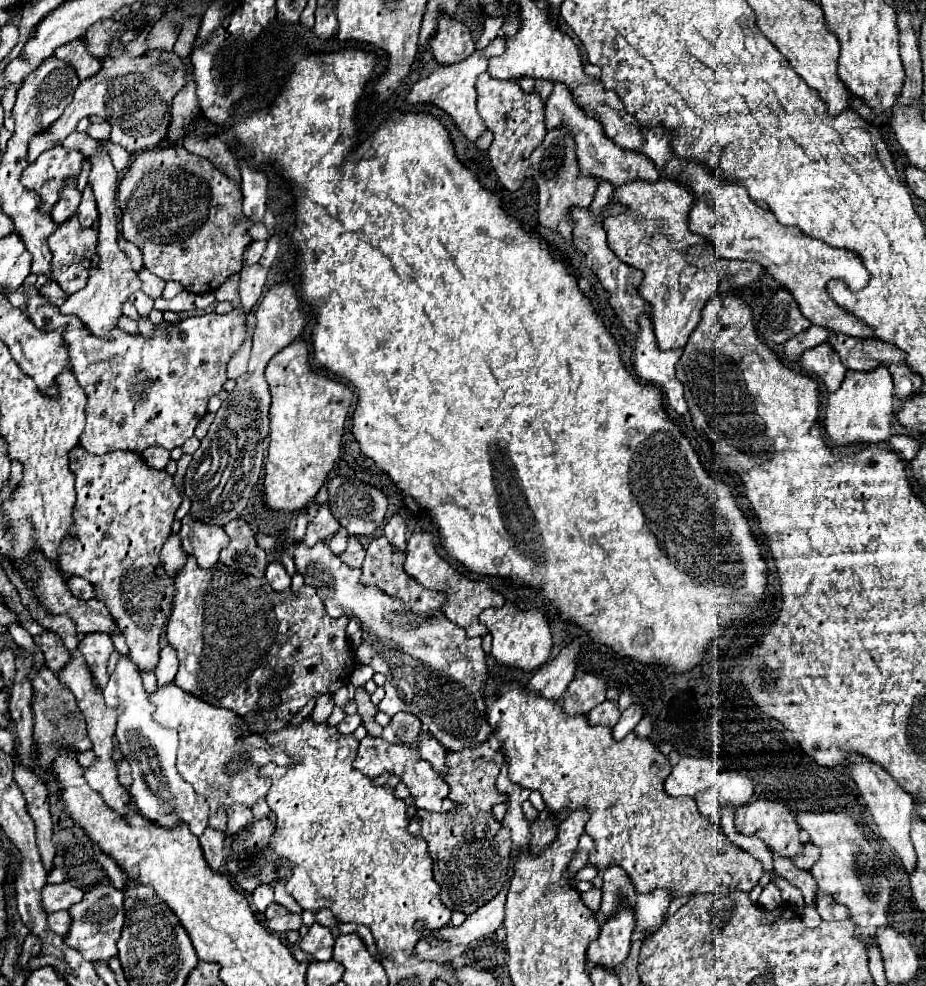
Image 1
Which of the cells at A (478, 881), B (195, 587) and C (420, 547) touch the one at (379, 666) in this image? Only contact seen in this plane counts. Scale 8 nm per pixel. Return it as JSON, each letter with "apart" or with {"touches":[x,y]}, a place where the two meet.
{"A":{"touches":[466,748]},"B":{"touches":[324,605]},"C":{"touches":[460,626]}}

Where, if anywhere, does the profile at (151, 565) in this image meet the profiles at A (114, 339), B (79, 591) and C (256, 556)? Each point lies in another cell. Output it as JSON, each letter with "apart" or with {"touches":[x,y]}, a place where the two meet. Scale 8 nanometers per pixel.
{"A":{"touches":[108,452]},"B":{"touches":[86,580]},"C":"apart"}

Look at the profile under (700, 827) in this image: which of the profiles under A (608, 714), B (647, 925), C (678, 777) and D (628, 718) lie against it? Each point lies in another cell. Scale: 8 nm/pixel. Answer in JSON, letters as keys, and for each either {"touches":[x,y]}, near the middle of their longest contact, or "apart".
{"A":{"touches":[595,726]},"B":{"touches":[655,891]},"C":{"touches":[669,794]},"D":{"touches":[615,738]}}

